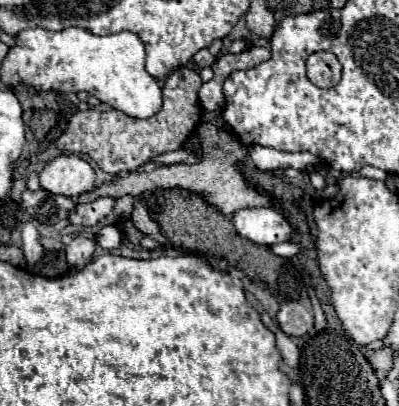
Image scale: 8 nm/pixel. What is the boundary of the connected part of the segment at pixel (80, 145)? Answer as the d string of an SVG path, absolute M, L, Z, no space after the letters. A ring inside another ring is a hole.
M190 68L174 70L162 88L164 94L162 110L148 120L130 118L118 110L110 110L110 112L98 112L94 108L78 110L68 120L66 130L56 140L56 148L66 154L86 152L108 174L132 172L148 164L154 156L178 150L184 144L190 130L194 130L194 126L200 122L200 112L202 112L198 102L200 86L202 86L202 78L196 70Z

